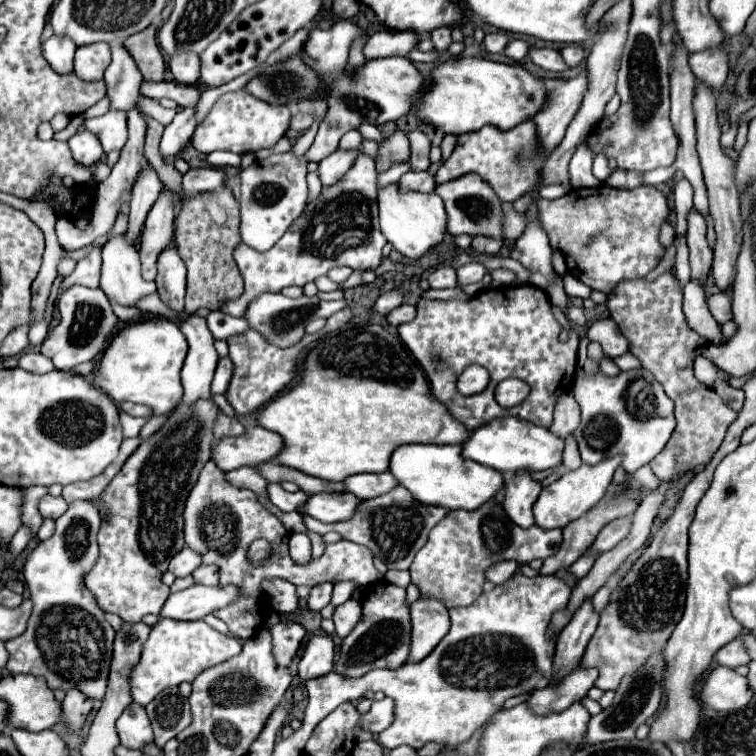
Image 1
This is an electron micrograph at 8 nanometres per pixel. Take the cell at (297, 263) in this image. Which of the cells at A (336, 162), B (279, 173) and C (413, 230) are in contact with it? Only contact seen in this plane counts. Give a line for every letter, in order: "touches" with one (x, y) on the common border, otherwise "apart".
A: touches (345, 173)
B: touches (279, 239)
C: touches (378, 217)

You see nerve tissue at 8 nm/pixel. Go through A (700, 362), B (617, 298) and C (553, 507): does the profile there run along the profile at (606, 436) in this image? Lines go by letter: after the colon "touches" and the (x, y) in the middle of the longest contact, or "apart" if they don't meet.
A: apart
B: touches (672, 411)
C: touches (604, 460)

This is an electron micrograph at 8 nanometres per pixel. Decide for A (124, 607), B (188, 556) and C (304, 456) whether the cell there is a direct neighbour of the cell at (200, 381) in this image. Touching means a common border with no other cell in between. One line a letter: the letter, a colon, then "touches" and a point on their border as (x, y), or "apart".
A: touches (195, 401)
B: apart
C: apart

